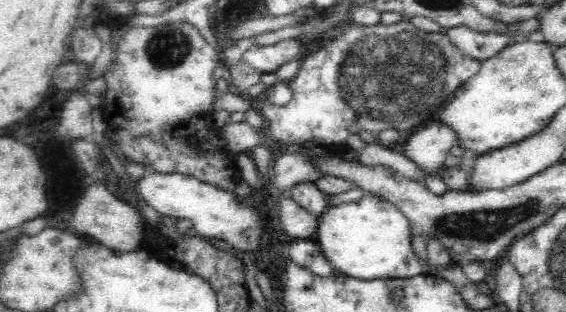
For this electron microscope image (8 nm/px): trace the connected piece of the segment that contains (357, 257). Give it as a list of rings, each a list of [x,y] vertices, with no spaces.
[[[366,193],[359,201],[328,206],[319,218],[316,239],[324,258],[330,262],[336,273],[346,274],[356,279],[411,278],[428,274],[428,262],[418,258],[412,250],[410,240],[410,220],[392,203],[381,196]]]

